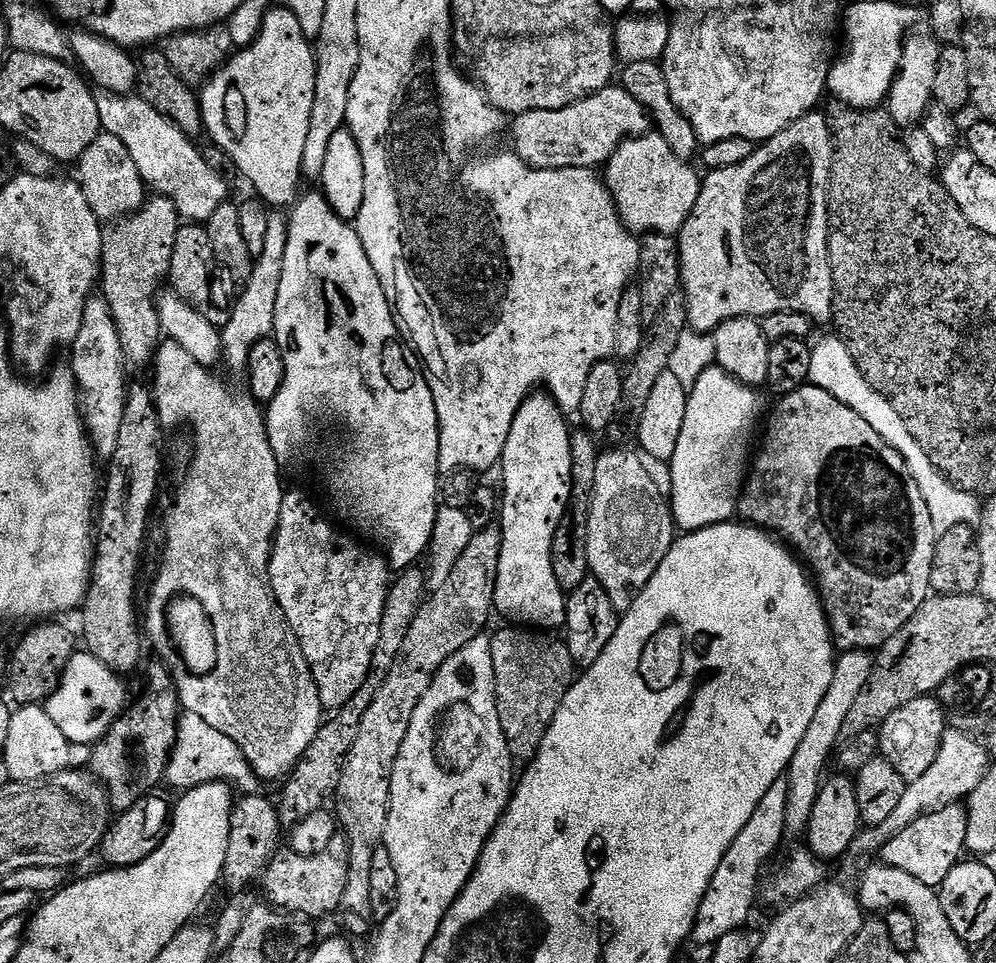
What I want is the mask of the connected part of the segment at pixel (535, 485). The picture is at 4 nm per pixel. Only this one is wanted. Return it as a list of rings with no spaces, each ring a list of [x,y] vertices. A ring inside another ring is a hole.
[[[533,394],[525,398],[516,412],[514,426],[506,438],[502,469],[502,507],[498,513],[502,525],[502,554],[498,558],[495,611],[505,616],[505,621],[533,630],[560,630],[568,623],[568,601],[554,574],[552,543],[562,522],[568,503],[572,500],[572,432],[565,413],[551,395]]]

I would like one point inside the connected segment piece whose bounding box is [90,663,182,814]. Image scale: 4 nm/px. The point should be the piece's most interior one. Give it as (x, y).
(149, 729)

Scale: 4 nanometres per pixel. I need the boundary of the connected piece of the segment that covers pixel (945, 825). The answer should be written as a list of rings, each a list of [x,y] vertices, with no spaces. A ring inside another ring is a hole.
[[[951,804],[941,808],[939,812],[918,818],[918,822],[910,822],[910,826],[902,830],[902,834],[894,834],[894,838],[890,838],[890,842],[882,849],[882,856],[890,867],[915,872],[922,882],[926,882],[926,886],[939,889],[946,874],[950,874],[950,870],[954,870],[954,866],[961,863],[965,855],[967,830],[967,807]]]

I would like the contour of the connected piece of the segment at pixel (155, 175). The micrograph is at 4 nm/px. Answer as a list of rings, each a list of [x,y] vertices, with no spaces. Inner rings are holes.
[[[139,94],[97,95],[100,127],[109,136],[122,138],[142,174],[145,185],[156,187],[161,195],[171,196],[188,222],[207,222],[210,214],[229,199],[228,184],[208,165],[208,160],[195,148],[193,137],[144,100]]]

